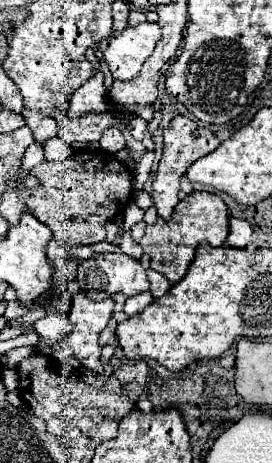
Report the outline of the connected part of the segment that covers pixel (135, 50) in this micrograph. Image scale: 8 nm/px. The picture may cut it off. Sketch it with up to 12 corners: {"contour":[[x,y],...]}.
{"contour":[[158,23],[100,41],[114,79],[128,81],[162,39]]}

